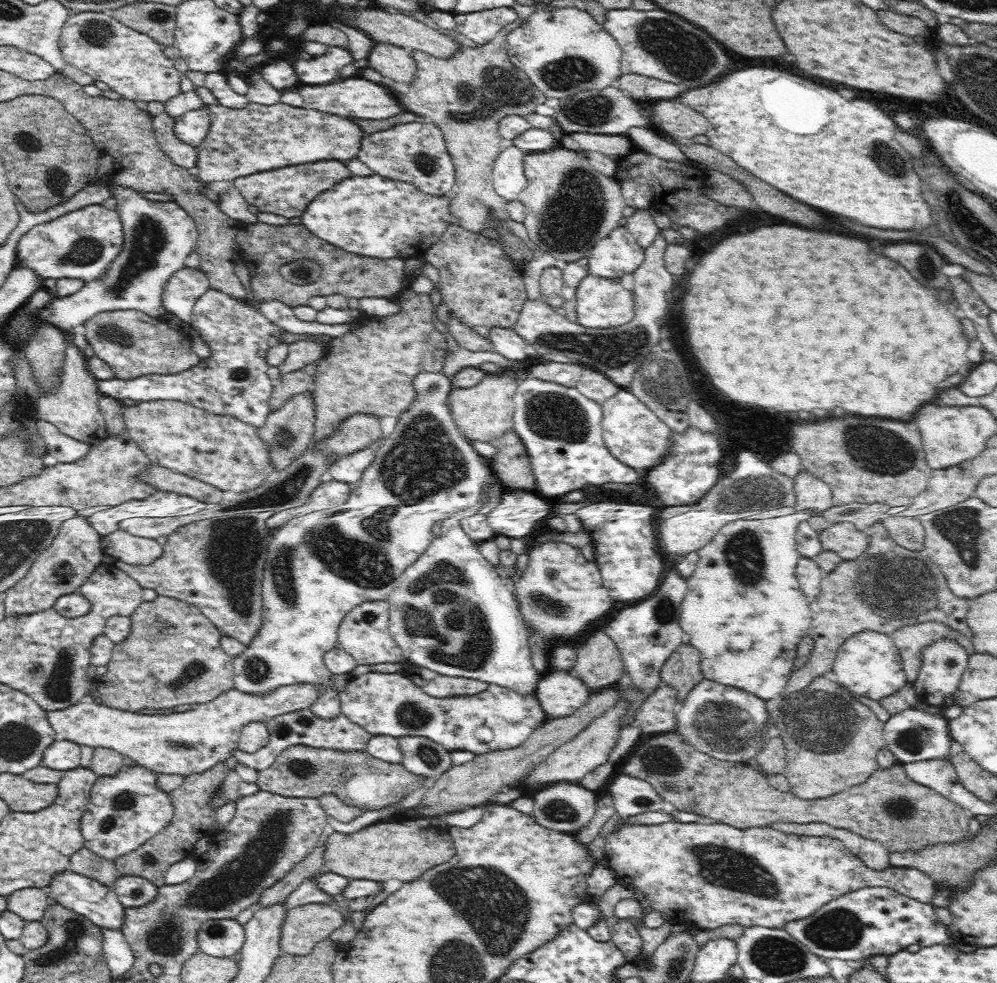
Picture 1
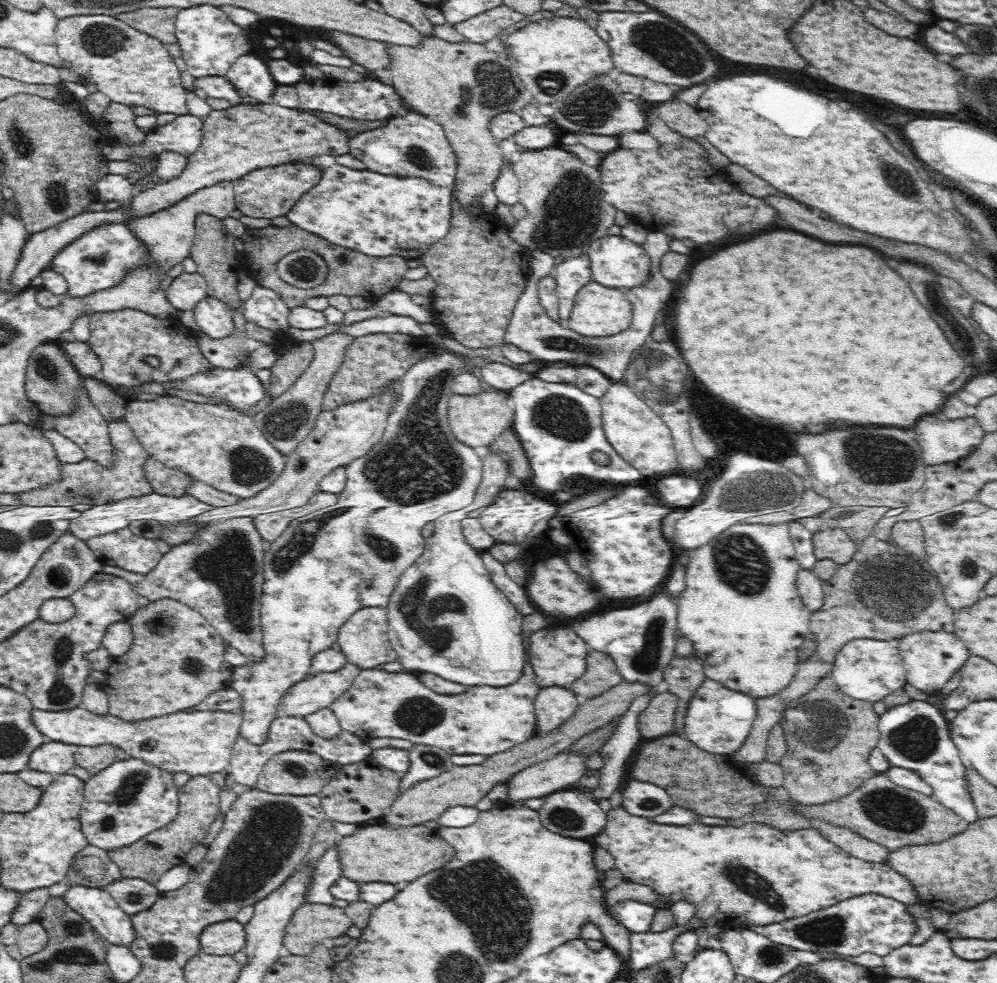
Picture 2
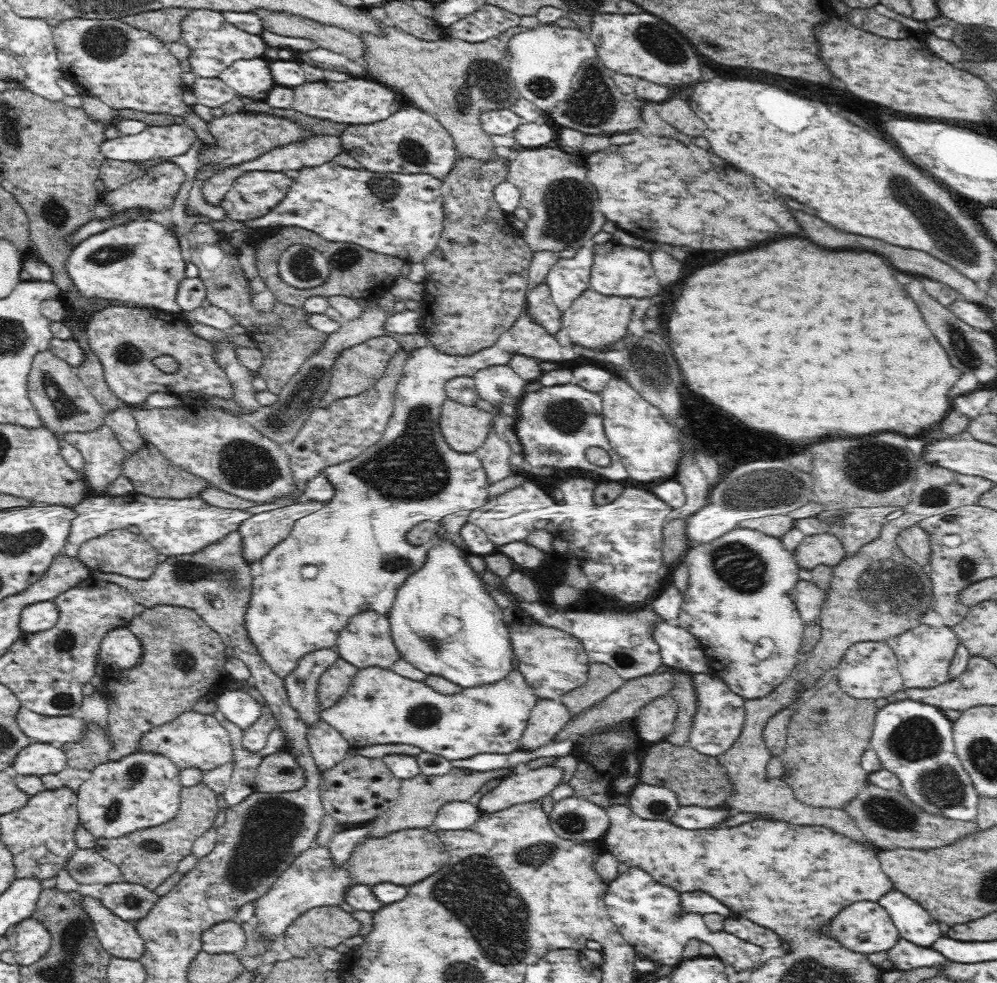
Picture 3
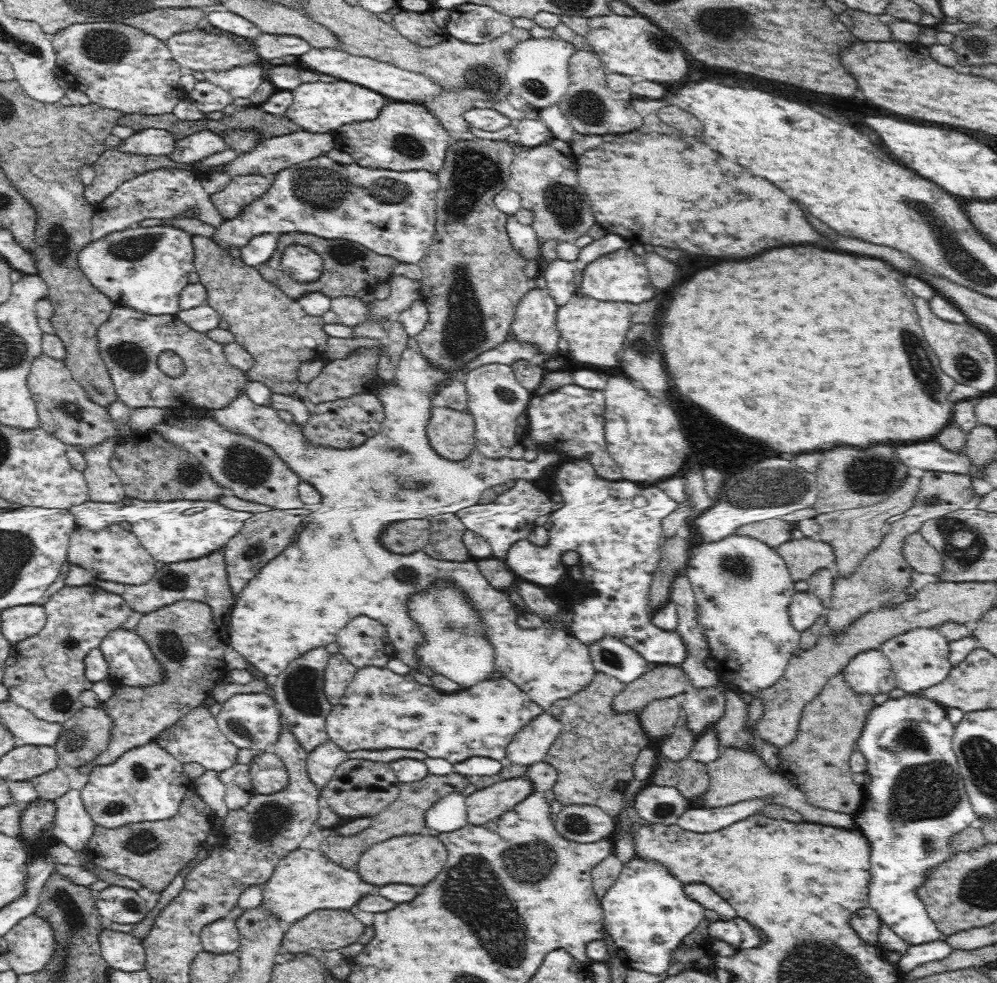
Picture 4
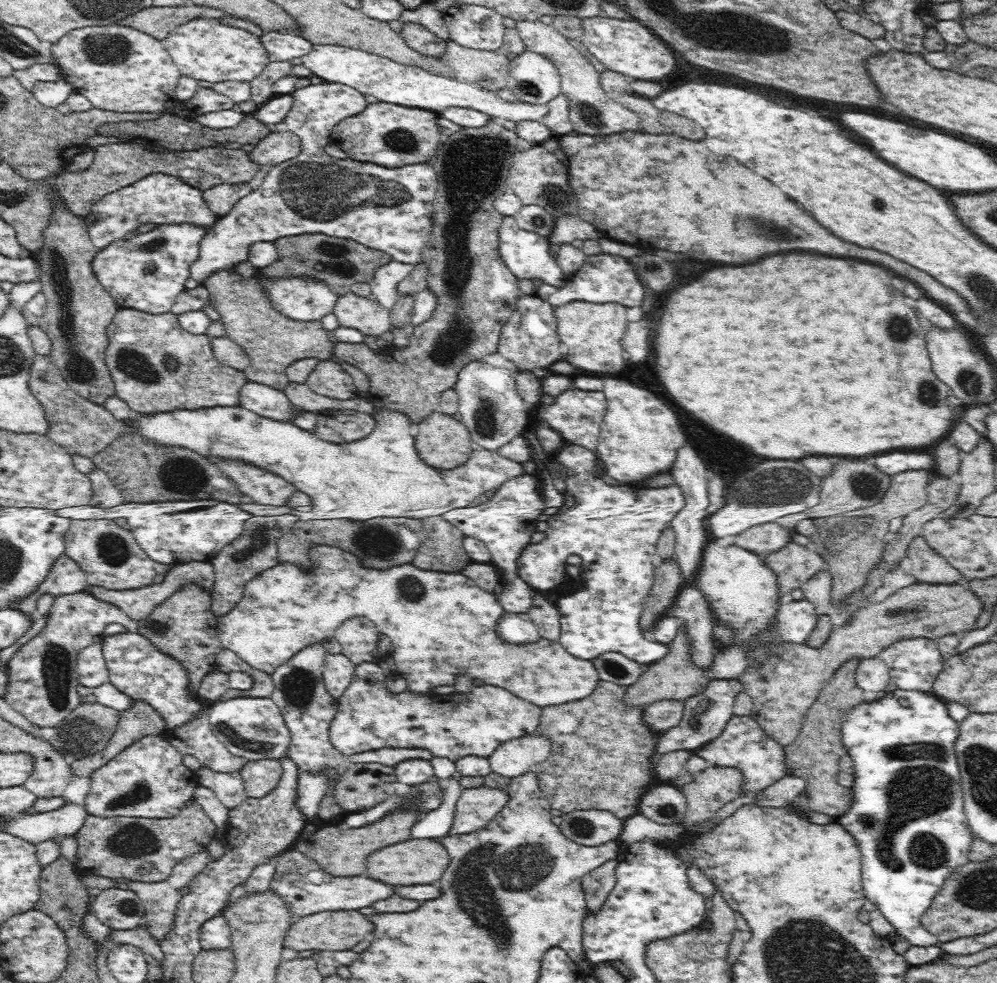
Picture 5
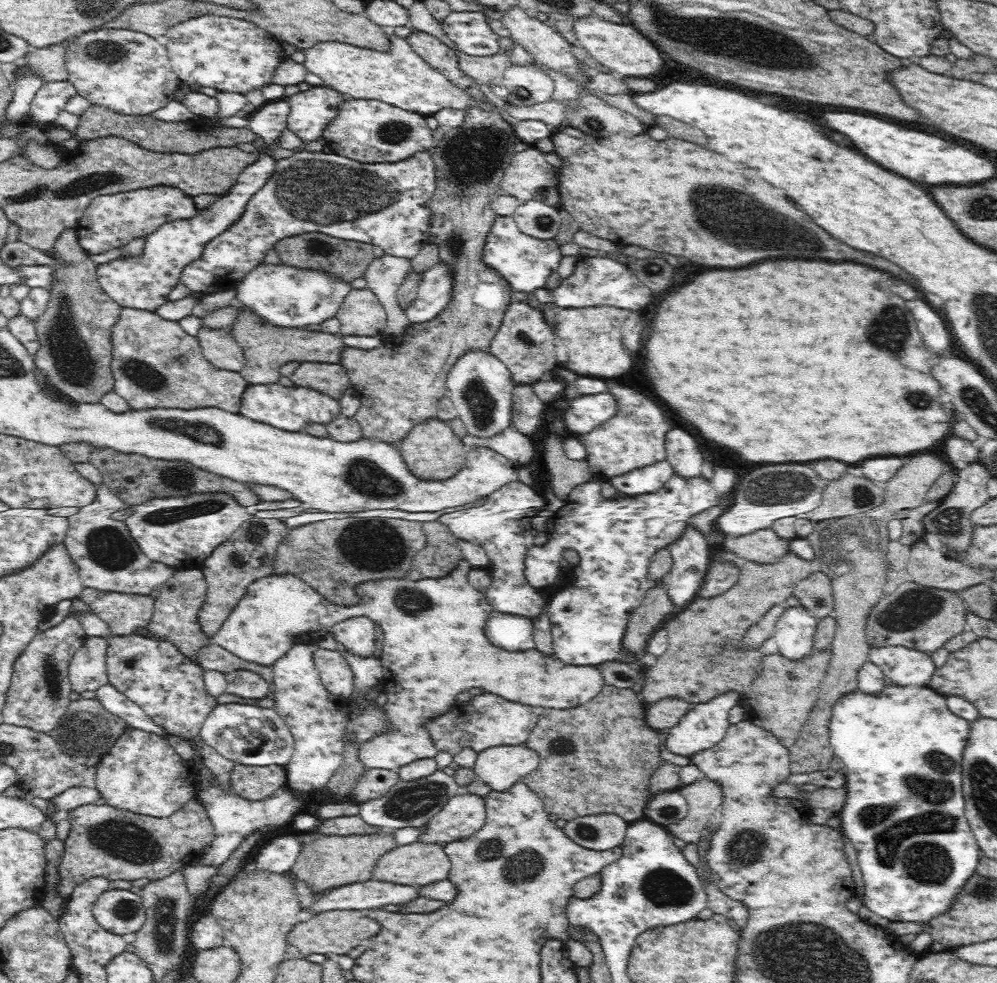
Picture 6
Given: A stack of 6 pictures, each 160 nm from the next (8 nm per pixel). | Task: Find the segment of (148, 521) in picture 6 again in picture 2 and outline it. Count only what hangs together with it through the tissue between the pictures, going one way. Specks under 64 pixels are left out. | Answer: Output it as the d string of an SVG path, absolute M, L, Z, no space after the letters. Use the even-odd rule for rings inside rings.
M152 492L139 497L128 497L108 503L103 502L102 505L95 505L81 512L78 518L71 520L69 532L79 540L87 541L88 538L102 536L103 534L126 528L133 520L150 519L156 520L165 528L165 531L161 534L162 540L168 542L170 546L176 546L176 544L182 544L182 542L190 540L196 534L196 530L205 525L186 525L186 520L194 518L194 516L198 516L202 512L208 512L210 509L210 505L200 502L192 495L166 496Z

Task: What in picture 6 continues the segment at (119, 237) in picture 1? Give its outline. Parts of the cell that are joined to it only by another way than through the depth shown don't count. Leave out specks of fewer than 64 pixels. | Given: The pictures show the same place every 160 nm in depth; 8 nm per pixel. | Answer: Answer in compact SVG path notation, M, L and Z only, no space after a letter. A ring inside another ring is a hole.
M259 154L256 162L248 165L239 175L234 186L231 186L222 198L216 202L212 202L206 210L200 210L193 218L188 218L180 221L167 222L160 226L152 234L148 234L145 240L142 254L128 254L128 256L121 256L116 260L108 262L108 264L100 264L97 268L97 280L100 286L105 290L109 297L112 297L124 309L138 309L155 312L155 310L168 301L168 294L174 287L180 283L182 272L188 264L195 262L202 256L204 248L213 240L223 234L229 227L234 225L243 215L247 203L251 197L266 184L268 178L275 172L277 160L266 154Z

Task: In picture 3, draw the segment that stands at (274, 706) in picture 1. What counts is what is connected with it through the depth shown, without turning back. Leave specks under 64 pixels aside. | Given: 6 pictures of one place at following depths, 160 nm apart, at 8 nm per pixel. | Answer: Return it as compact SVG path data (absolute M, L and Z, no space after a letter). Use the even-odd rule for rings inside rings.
M340 658L329 666L324 674L321 674L319 684L317 684L317 698L319 698L321 711L330 709L342 699L358 671L357 666ZM22 707L16 716L21 732L31 743L64 744L82 742L91 724L76 716L44 717ZM192 710L180 714L173 722L148 730L148 733L141 737L137 751L167 756L175 763L178 770L197 768L202 772L211 771L232 762L234 754L228 731L213 714L198 714Z

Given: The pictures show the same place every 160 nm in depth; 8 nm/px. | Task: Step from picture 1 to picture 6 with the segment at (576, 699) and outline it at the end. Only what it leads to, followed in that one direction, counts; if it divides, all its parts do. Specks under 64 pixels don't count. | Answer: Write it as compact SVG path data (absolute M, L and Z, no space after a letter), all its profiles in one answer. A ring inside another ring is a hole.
M525 744L507 745L478 753L473 767L480 782L486 782L498 793L504 793L530 774L540 762L536 751L528 749Z

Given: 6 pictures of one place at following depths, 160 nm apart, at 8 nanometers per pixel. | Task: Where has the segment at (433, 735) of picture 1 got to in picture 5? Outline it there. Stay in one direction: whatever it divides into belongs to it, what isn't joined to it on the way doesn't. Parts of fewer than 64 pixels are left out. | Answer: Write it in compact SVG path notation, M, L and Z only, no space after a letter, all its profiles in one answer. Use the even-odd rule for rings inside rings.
M365 662L356 665L355 675L349 688L338 698L339 710L331 723L329 738L331 744L349 760L352 756L366 750L391 748L424 748L432 757L448 758L456 762L466 756L490 758L498 748L507 741L534 734L540 725L543 708L524 701L506 689L498 686L479 686L476 684L469 693L453 693L440 696L436 694L400 694L392 693L385 686L387 680L379 664Z

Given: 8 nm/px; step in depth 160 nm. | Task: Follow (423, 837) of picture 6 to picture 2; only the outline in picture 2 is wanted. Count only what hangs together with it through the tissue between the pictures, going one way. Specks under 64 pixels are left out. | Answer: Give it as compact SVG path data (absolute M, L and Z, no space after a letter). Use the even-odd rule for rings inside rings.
M566 750L548 760L522 769L506 783L509 788L509 802L518 803L522 800L528 800L528 798L543 798L548 794L578 785L578 781L588 770L587 760L588 755L584 755L584 753L572 753L572 751Z

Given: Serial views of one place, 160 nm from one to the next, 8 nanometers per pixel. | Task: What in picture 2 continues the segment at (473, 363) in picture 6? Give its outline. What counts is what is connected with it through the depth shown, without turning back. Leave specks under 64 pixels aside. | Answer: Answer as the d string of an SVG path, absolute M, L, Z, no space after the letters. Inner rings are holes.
M487 362L481 366L483 383L496 390L510 392L514 386L522 384L534 374L498 362ZM485 455L483 459L482 483L476 491L472 504L460 510L446 512L432 522L434 532L425 541L424 552L412 566L401 575L392 591L387 604L388 632L391 647L396 651L396 660L402 665L402 672L426 672L444 678L444 680L472 686L510 686L522 678L527 652L522 637L522 618L512 601L491 579L490 572L484 566L481 551L468 544L463 535L461 522L472 511L490 506L497 494L504 489L508 466L506 457Z

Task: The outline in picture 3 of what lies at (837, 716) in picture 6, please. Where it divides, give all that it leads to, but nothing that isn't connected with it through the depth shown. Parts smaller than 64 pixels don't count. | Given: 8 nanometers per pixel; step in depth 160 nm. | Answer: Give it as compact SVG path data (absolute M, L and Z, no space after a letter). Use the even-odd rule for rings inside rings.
M892 698L890 703L876 714L870 746L878 754L882 769L899 778L900 790L922 810L955 820L975 822L979 796L972 779L956 755L953 742L954 723L948 720L943 712L942 709L927 703L907 698ZM890 891L882 895L877 904L889 914L901 938L918 946L930 947L944 936L940 921L902 891Z

